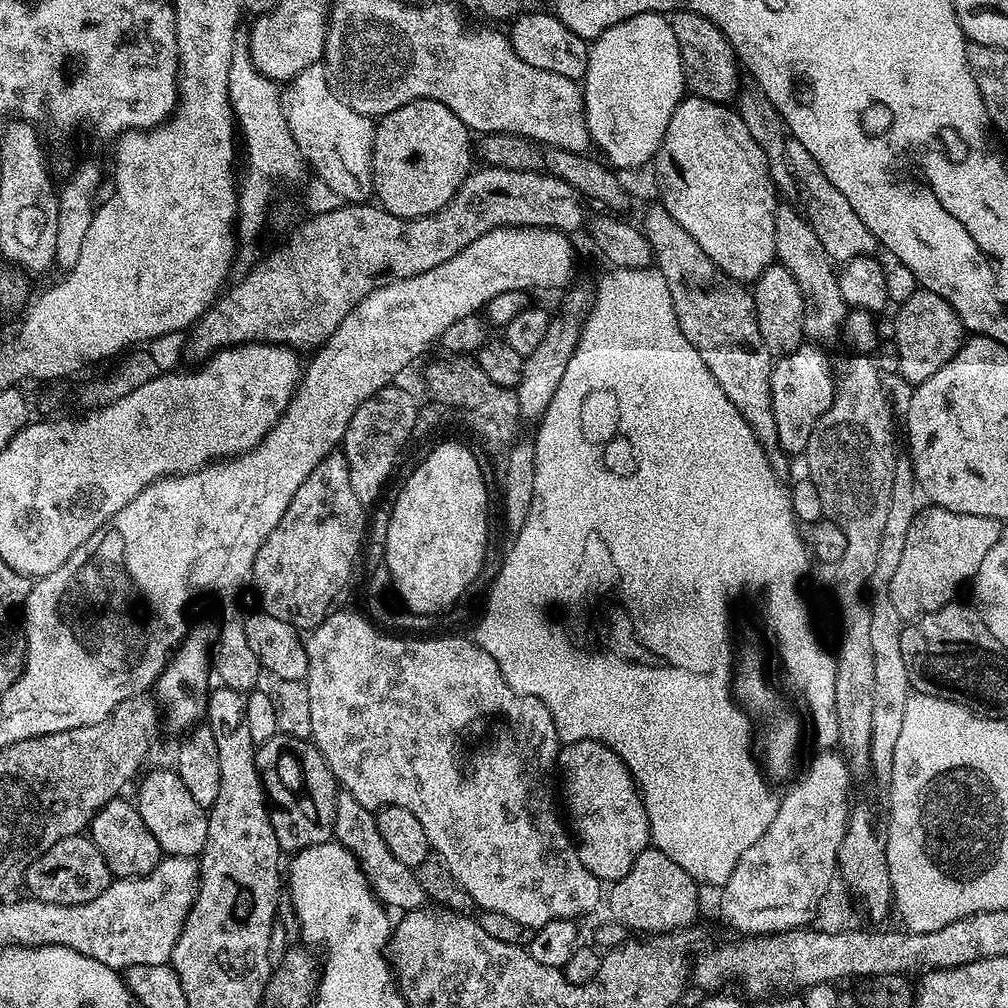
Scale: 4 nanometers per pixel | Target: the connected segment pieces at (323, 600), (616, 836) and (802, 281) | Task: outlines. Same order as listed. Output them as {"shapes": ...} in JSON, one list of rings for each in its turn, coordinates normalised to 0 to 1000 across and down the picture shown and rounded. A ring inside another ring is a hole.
{"shapes":[[[[340,447],[328,448],[296,482],[284,510],[280,510],[280,518],[272,522],[252,554],[248,575],[254,578],[257,602],[288,617],[295,625],[314,623],[330,606],[329,598],[348,573],[353,551],[359,548],[362,536],[363,501],[355,498],[355,490],[347,482]]],[[[574,734],[557,741],[554,766],[557,771],[563,770],[560,774],[558,794],[559,797],[560,794],[563,797],[562,810],[565,814],[566,824],[569,826],[570,836],[573,838],[577,859],[581,859],[581,863],[585,863],[585,867],[589,867],[597,875],[610,875],[621,867],[625,867],[625,859],[629,859],[633,847],[637,847],[637,843],[644,840],[647,828],[639,793],[635,791],[631,773],[623,767],[623,761],[617,756],[617,752],[597,736]]],[[[771,201],[770,211],[768,212],[768,236],[770,237],[770,258],[776,264],[780,264],[780,268],[784,268],[784,272],[788,272],[788,280],[792,280],[792,288],[796,288],[796,300],[798,301],[798,332],[803,338],[817,339],[813,337],[825,337],[828,333],[834,332],[837,318],[842,312],[842,304],[835,296],[835,288],[831,288],[830,267],[827,260],[819,252],[819,248],[815,248],[815,240],[812,240],[812,232],[808,232],[808,228],[804,224],[801,213],[797,209],[794,210],[790,206],[785,206],[785,201]]]]}

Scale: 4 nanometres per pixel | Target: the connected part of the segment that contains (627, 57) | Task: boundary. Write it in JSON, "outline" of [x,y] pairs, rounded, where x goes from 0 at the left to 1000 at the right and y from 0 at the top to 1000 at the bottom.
{"outline":[[[654,12],[633,14],[632,16],[621,18],[621,22],[613,22],[609,26],[605,26],[591,40],[586,41],[583,49],[583,68],[577,80],[577,90],[579,93],[579,112],[581,113],[583,132],[587,135],[587,143],[599,150],[598,158],[611,169],[616,169],[615,167],[635,167],[642,159],[644,162],[655,147],[657,137],[661,133],[661,125],[665,125],[665,117],[669,113],[669,109],[675,104],[676,99],[681,94],[679,63],[673,54],[673,38],[669,38],[666,19]]]}

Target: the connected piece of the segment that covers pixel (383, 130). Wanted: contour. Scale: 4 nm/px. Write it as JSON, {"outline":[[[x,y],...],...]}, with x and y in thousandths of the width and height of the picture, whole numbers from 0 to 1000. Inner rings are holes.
{"outline":[[[408,99],[376,116],[369,132],[369,188],[376,205],[401,218],[431,214],[450,196],[470,166],[470,135],[438,101]]]}

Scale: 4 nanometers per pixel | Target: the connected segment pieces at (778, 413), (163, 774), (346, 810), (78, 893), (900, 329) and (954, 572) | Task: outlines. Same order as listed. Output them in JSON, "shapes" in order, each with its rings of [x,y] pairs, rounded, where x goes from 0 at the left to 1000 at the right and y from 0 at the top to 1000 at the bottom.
{"shapes":[[[[799,339],[787,349],[781,349],[773,354],[766,362],[766,375],[764,377],[764,389],[767,392],[767,405],[769,422],[772,425],[772,438],[779,449],[797,449],[804,438],[804,431],[808,431],[808,423],[823,407],[823,403],[829,394],[830,370],[825,369],[825,361],[821,358],[821,353],[816,349],[816,344],[806,339]]],[[[170,761],[144,765],[138,775],[139,787],[133,790],[133,797],[139,803],[141,815],[157,831],[160,846],[169,849],[197,850],[206,834],[206,806],[192,796],[188,784],[181,777],[179,769]]],[[[338,785],[333,794],[333,815],[330,821],[332,834],[351,846],[357,855],[357,861],[374,888],[377,896],[395,902],[395,905],[409,904],[424,896],[424,889],[416,878],[412,862],[399,857],[384,842],[383,835],[375,827],[372,807],[355,796],[348,788]]],[[[84,828],[60,832],[28,860],[25,882],[33,892],[47,897],[75,898],[91,894],[110,877],[111,868],[90,830]]],[[[910,288],[888,309],[889,318],[885,321],[883,333],[890,341],[891,373],[901,383],[908,383],[919,379],[919,375],[927,375],[927,371],[931,371],[931,367],[935,367],[935,363],[938,363],[938,359],[950,351],[958,336],[958,326],[942,300],[926,290]]],[[[928,502],[914,503],[903,518],[895,555],[884,564],[881,591],[894,616],[904,617],[919,607],[945,598],[948,582],[959,580],[968,570],[974,554],[982,550],[982,542],[990,538],[993,517],[970,510],[950,510]]]]}

